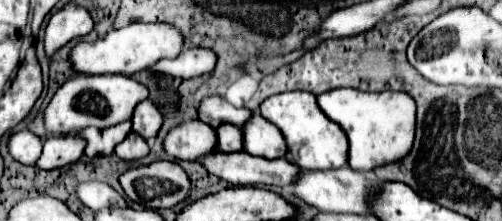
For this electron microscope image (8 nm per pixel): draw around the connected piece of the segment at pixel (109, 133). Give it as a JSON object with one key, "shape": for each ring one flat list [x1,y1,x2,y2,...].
{"shape":[[122,122,118,126,110,126,104,130,98,128,86,128,80,134,86,138,88,146,86,146,86,156,94,158,94,156,108,156,114,152,114,148,128,136,128,132,132,130,130,122]]}

